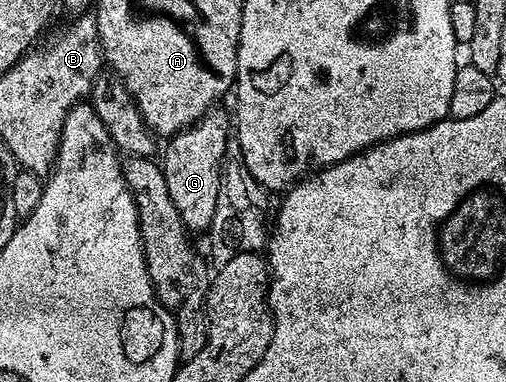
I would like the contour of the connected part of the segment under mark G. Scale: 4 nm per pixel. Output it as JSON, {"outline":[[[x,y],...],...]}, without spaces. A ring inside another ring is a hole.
{"outline":[[[214,108],[204,114],[194,126],[189,126],[180,134],[172,135],[168,139],[169,147],[165,150],[165,159],[160,159],[161,171],[167,180],[167,192],[171,192],[171,200],[183,220],[185,229],[190,232],[208,231],[212,224],[215,202],[218,199],[221,162],[231,139],[230,131],[225,131],[228,126],[230,129],[230,115],[228,118],[221,108]]]}

